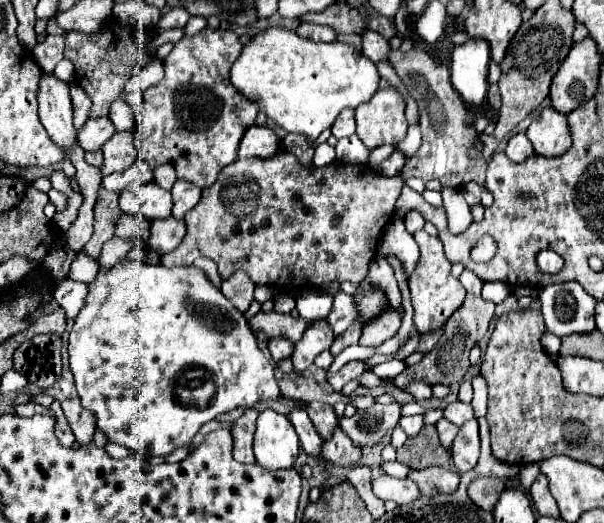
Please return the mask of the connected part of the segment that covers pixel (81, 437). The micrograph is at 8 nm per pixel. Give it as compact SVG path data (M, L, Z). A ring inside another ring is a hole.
M78 398L64 400L62 410L64 410L64 416L76 436L76 442L78 444L92 442L92 434L96 430L96 418L92 418L92 414L88 414L88 410L82 408L80 400Z

